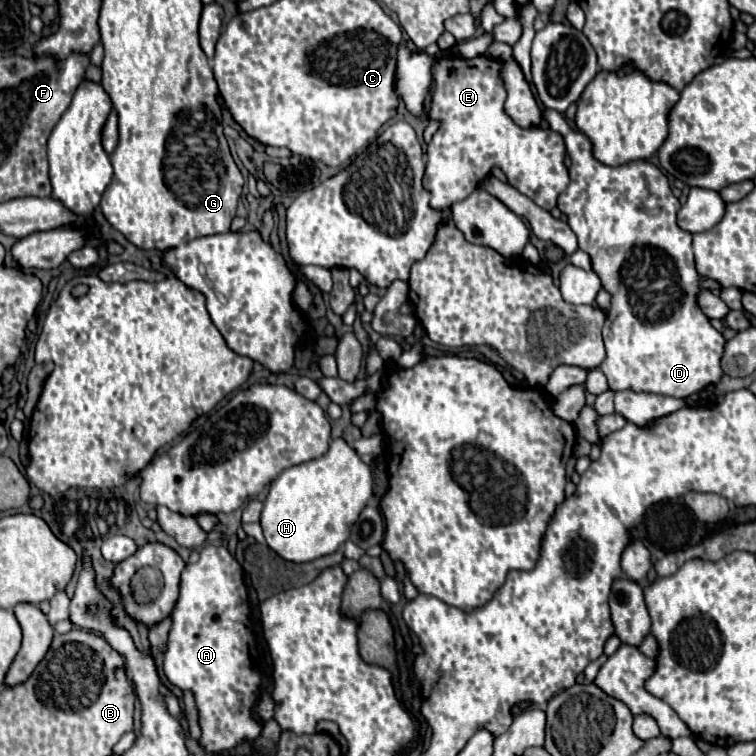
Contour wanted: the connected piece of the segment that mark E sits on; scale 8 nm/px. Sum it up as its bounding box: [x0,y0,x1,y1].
[423,55,569,211]

